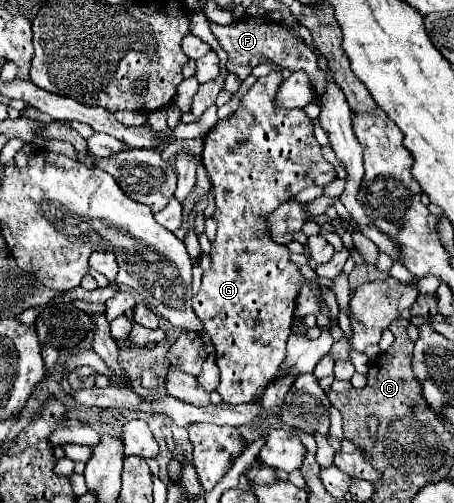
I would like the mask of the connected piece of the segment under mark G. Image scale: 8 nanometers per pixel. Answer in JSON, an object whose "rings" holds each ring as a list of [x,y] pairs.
{"rings":[[[280,71],[260,77],[242,97],[238,111],[230,119],[218,121],[216,127],[210,129],[202,151],[202,163],[212,179],[216,197],[214,219],[218,233],[210,253],[212,265],[202,273],[202,287],[192,299],[192,309],[202,321],[216,349],[216,365],[220,369],[220,385],[216,391],[224,403],[232,405],[250,403],[254,395],[260,397],[260,393],[264,393],[266,379],[278,373],[278,367],[286,357],[286,339],[292,331],[294,299],[298,297],[300,283],[304,281],[298,267],[290,261],[288,247],[278,247],[278,243],[270,243],[270,239],[266,239],[264,215],[310,185],[324,187],[336,179],[334,167],[324,161],[320,145],[314,139],[312,119],[308,119],[302,109],[286,111],[274,107],[274,91],[278,91],[278,83],[282,83]]]}

